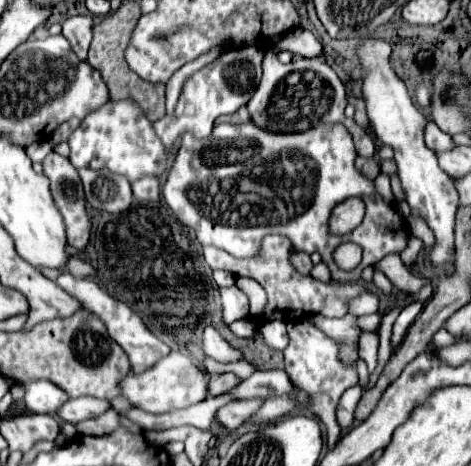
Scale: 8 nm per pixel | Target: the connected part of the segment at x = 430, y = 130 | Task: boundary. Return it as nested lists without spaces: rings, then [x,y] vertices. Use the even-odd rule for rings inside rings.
[[[427,121],[427,125],[425,125],[425,143],[433,151],[447,151],[455,145],[451,141],[451,137],[435,125],[435,121]]]

